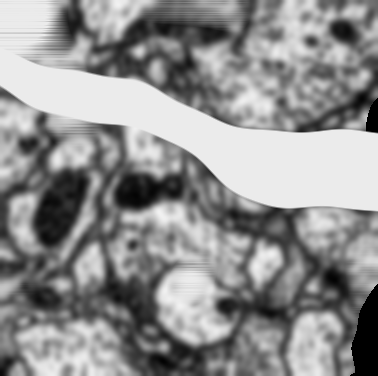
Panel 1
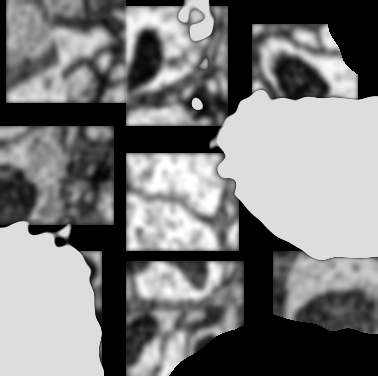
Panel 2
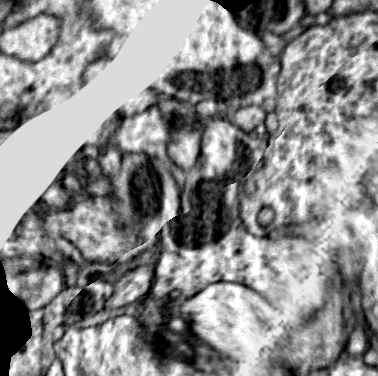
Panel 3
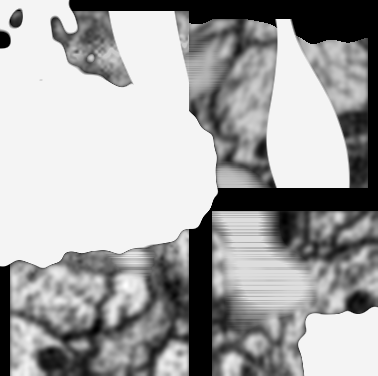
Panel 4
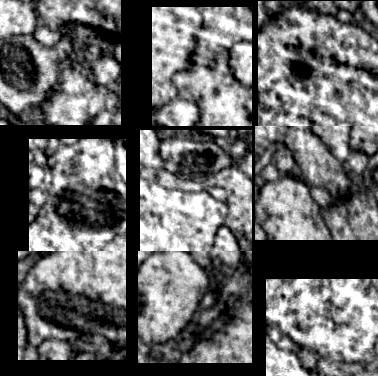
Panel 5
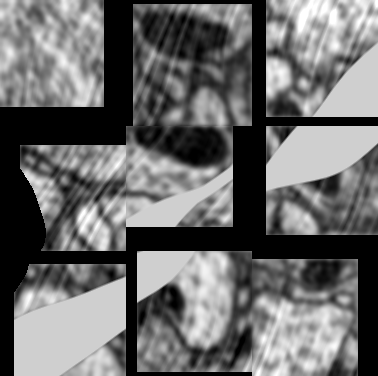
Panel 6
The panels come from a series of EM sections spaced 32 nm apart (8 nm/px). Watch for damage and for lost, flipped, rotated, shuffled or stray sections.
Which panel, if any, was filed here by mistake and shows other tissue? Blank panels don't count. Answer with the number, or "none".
2

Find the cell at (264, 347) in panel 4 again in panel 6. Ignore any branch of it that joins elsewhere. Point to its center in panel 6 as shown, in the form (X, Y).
(175, 88)

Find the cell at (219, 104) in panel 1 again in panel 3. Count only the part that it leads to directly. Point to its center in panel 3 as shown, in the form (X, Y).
(324, 113)

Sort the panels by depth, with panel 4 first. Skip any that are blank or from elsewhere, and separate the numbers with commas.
4, 3, 5, 6, 1

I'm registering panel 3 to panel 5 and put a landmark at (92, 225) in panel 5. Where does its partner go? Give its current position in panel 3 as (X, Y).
(196, 242)

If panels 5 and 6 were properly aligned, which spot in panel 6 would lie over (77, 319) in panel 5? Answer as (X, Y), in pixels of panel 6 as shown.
(183, 44)

